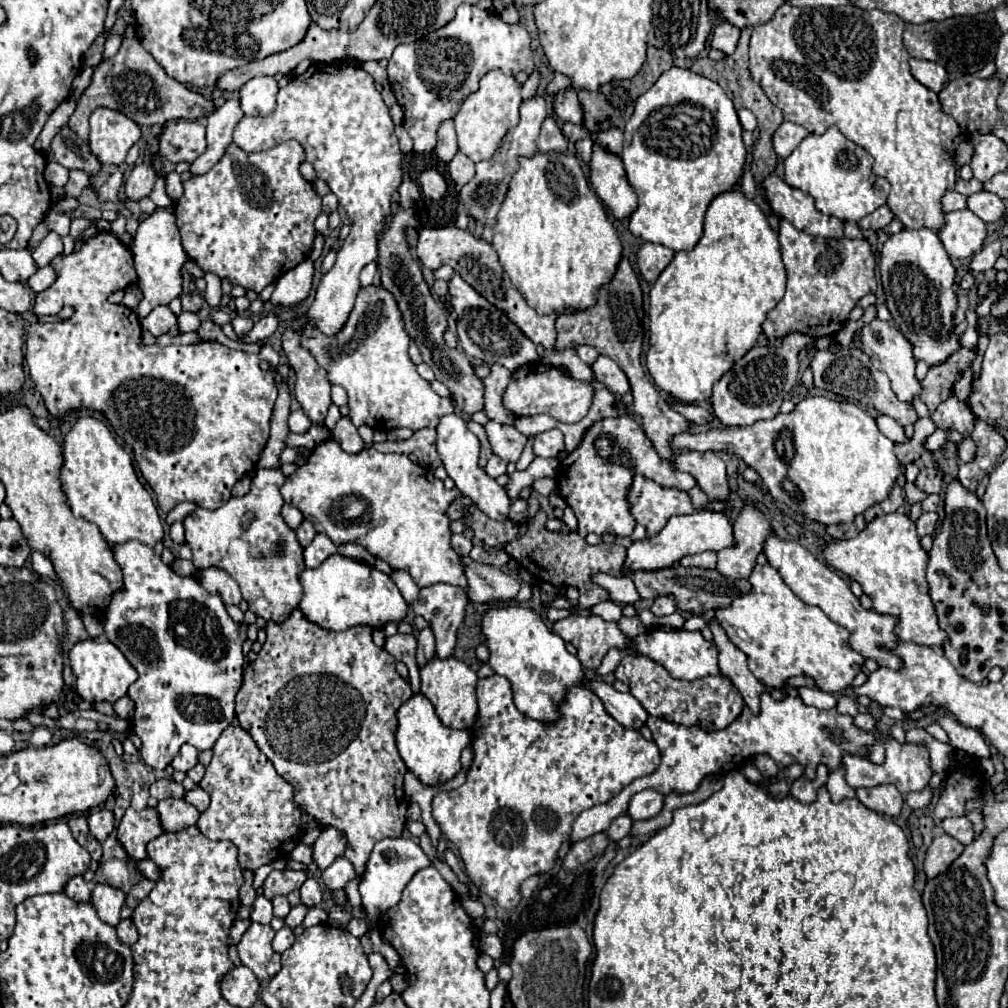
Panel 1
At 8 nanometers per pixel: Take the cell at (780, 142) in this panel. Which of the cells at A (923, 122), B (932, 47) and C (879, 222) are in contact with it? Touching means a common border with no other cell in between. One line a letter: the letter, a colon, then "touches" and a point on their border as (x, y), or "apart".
A: touches (797, 123)
B: apart
C: apart

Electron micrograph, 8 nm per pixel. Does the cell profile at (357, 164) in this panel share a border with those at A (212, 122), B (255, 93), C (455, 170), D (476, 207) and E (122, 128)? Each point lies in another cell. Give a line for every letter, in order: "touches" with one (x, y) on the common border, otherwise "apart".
A: touches (235, 128)
B: touches (270, 113)
C: apart
D: apart
E: apart

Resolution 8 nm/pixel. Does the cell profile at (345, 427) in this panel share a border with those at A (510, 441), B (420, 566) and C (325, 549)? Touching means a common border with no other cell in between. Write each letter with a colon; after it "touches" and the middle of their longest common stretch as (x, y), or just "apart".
A: apart
B: touches (344, 449)
C: apart

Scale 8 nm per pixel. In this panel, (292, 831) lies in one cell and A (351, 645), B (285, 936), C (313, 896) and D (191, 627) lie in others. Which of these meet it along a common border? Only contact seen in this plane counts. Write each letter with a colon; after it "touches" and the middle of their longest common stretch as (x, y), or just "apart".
A: touches (272, 764)
B: apart
C: apart
D: touches (221, 734)

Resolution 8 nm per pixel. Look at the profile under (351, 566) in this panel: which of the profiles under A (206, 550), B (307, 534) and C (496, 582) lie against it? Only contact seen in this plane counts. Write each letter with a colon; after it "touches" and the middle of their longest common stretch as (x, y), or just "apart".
A: touches (302, 587)
B: apart
C: apart

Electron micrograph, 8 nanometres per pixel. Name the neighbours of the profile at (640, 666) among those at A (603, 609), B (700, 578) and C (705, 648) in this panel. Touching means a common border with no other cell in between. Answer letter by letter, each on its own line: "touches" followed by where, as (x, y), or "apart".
A: apart
B: apart
C: touches (666, 669)

